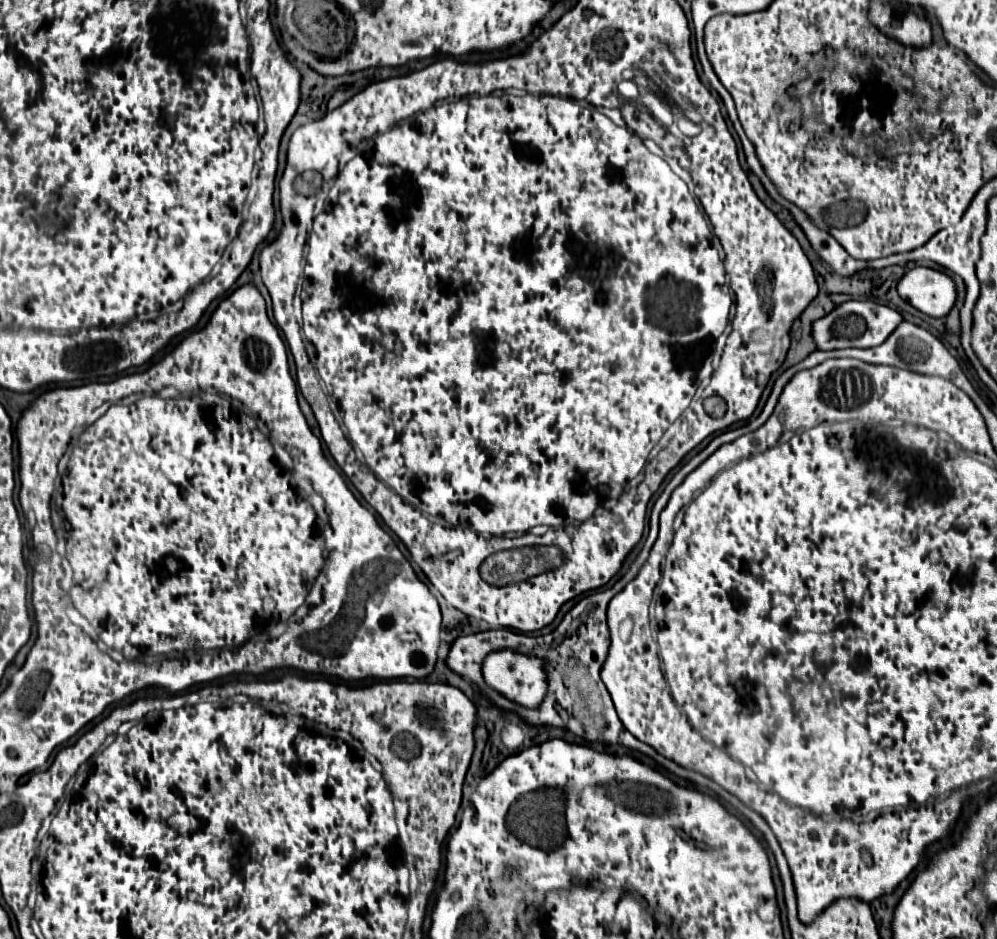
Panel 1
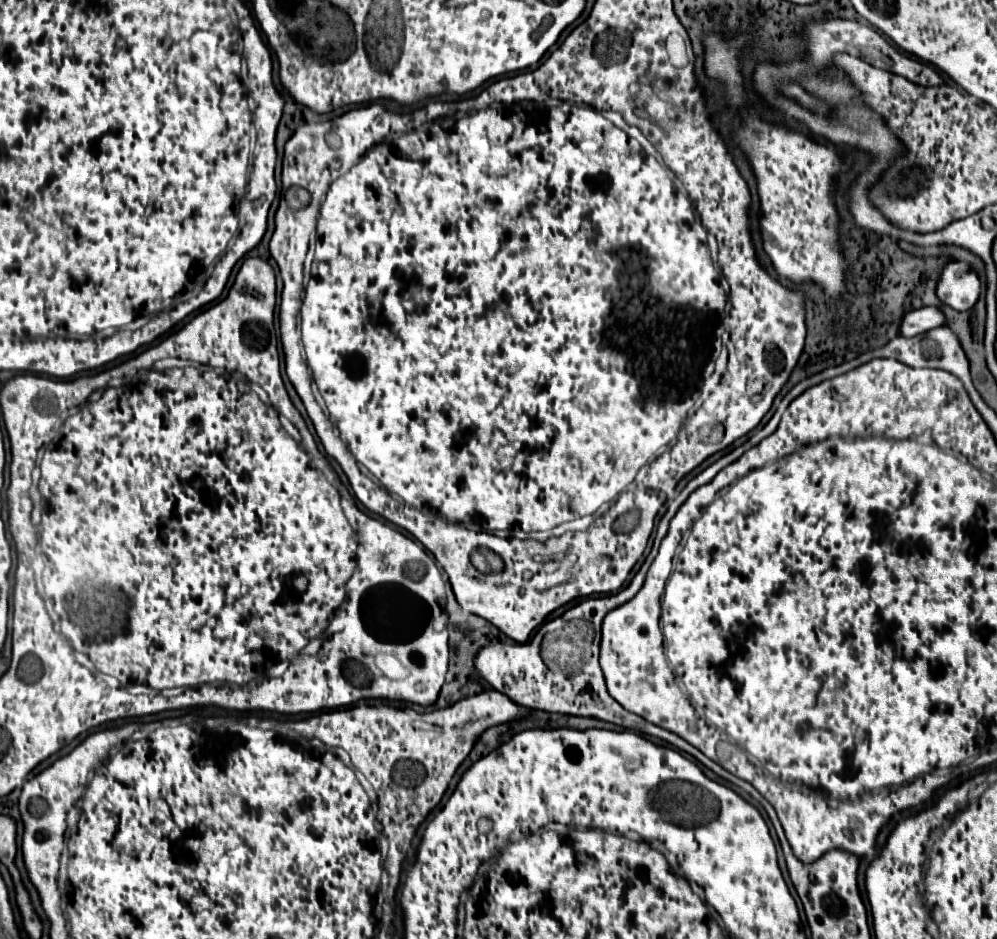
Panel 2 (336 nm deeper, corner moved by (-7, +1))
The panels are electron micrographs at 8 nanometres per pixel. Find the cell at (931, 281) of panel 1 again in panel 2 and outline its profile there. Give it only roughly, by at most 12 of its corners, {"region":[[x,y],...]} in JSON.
{"region":[[950,262],[938,298],[958,312],[980,296],[980,278],[968,262]]}

